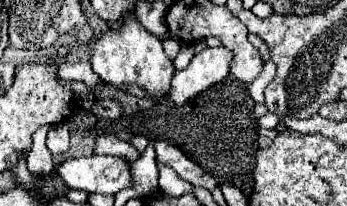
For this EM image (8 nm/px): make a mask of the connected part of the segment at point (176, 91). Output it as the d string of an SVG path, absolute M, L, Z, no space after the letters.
M223 45L203 49L191 59L191 63L185 69L173 75L171 91L167 93L167 97L175 105L187 103L191 97L223 81L229 75L231 61L233 53L229 53L229 49L225 49Z

